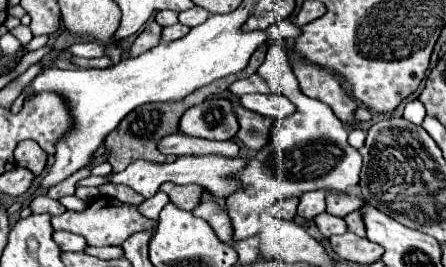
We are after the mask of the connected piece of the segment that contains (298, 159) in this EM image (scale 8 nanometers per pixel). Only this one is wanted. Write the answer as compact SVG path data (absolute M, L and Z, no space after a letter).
M284 43L270 45L266 59L256 73L268 81L272 91L290 93L290 101L298 109L290 117L278 121L272 131L272 143L258 151L258 155L250 157L248 167L238 175L242 181L242 189L226 199L226 211L234 227L234 241L242 241L258 233L258 215L270 203L292 195L300 197L302 193L316 189L346 191L348 187L354 187L358 183L362 167L360 153L348 143L348 127L334 115L334 111L326 103L300 93L298 81L288 63L288 49L284 47Z

